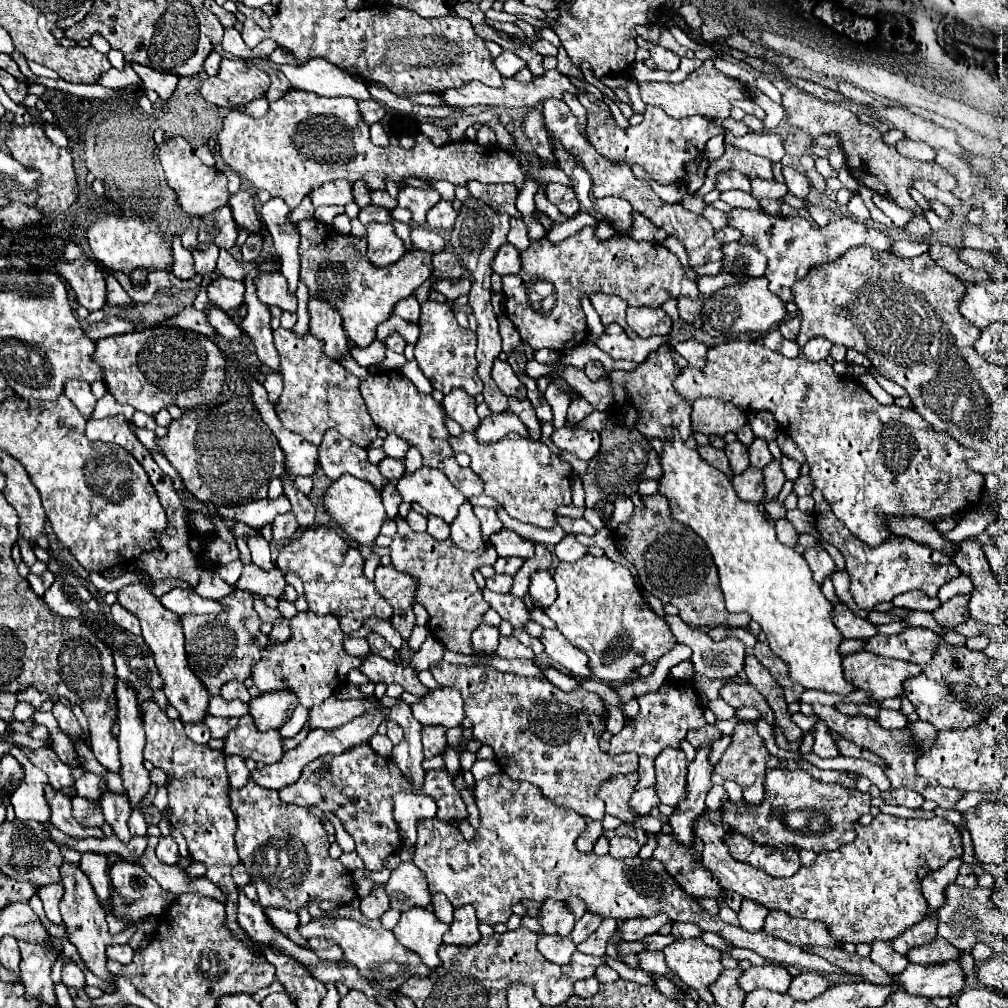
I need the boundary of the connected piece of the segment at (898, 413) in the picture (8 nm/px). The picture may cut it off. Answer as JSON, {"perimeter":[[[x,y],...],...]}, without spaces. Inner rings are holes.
{"perimeter":[[[737,340],[709,348],[705,368],[685,368],[673,386],[689,402],[699,396],[715,396],[745,412],[771,412],[775,422],[805,454],[813,486],[823,492],[833,514],[865,544],[877,546],[891,536],[883,520],[887,514],[913,514],[931,522],[937,516],[951,516],[957,510],[967,510],[981,500],[983,476],[965,464],[967,458],[975,456],[973,450],[961,446],[945,432],[935,432],[913,408],[879,404],[855,378],[835,374],[833,366],[825,360],[809,362],[803,354],[791,360],[759,342]]]}

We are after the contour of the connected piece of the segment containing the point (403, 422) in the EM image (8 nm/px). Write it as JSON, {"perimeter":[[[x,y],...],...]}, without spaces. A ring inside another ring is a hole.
{"perimeter":[[[385,370],[377,374],[369,374],[367,380],[361,382],[361,394],[367,404],[367,410],[373,418],[373,422],[387,430],[389,434],[397,434],[405,442],[417,446],[423,456],[423,464],[431,468],[439,468],[445,472],[445,476],[451,480],[451,484],[465,496],[481,496],[483,494],[483,482],[471,468],[461,468],[455,460],[455,452],[449,442],[449,430],[445,426],[445,410],[439,402],[433,400],[431,394],[421,394],[409,378],[405,378],[401,372]]]}

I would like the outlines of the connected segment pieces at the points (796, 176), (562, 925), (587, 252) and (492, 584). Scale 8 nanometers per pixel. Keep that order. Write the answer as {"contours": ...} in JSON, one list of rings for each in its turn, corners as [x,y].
{"contours":[[[[783,166],[783,178],[785,178],[785,184],[787,184],[791,194],[795,194],[799,198],[807,198],[809,190],[811,190],[811,184],[809,184],[807,176],[803,176],[801,172],[797,172],[791,166]]],[[[547,898],[543,902],[537,920],[543,926],[543,934],[559,936],[559,938],[567,938],[573,930],[573,922],[575,922],[575,918],[565,908],[565,904],[559,900],[553,900],[553,898]]],[[[585,226],[579,234],[563,240],[561,244],[549,244],[545,238],[531,242],[531,246],[521,252],[521,264],[529,264],[527,276],[503,276],[502,290],[505,294],[505,310],[513,326],[519,330],[521,340],[533,346],[533,350],[555,350],[565,352],[587,336],[585,314],[581,308],[581,298],[585,296],[583,288],[591,286],[593,292],[615,292],[615,296],[623,298],[629,306],[653,306],[659,308],[665,300],[677,300],[681,296],[689,296],[691,300],[699,300],[699,288],[693,280],[685,276],[685,270],[679,258],[669,252],[661,244],[653,242],[637,242],[629,236],[613,236],[609,240],[599,240],[591,226]]],[[[495,574],[493,578],[487,580],[487,588],[491,592],[497,592],[497,594],[509,594],[511,592],[511,584],[513,584],[513,578],[505,576],[505,574]]]]}

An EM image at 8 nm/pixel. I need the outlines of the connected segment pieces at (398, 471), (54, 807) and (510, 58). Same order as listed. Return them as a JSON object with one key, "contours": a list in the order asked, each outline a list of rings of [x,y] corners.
{"contours":[[[[385,458],[379,464],[379,470],[387,480],[399,480],[405,474],[405,460],[403,458]]],[[[45,786],[45,798],[51,808],[51,824],[59,828],[61,832],[69,834],[71,838],[85,838],[91,836],[91,828],[83,828],[73,816],[71,816],[71,798],[67,794],[59,794],[53,786]]],[[[501,54],[501,56],[497,56],[495,58],[495,66],[497,66],[497,70],[503,74],[503,76],[513,76],[513,74],[517,74],[519,70],[523,70],[527,64],[525,64],[525,60],[521,60],[519,56],[515,56],[515,54]]]]}

